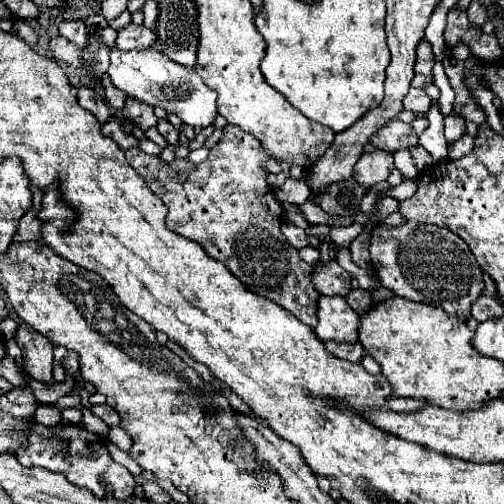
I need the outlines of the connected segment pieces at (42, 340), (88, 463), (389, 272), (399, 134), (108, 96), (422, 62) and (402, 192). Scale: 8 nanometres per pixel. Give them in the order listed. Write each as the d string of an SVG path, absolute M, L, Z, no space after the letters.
M19 325L15 341L21 347L23 369L31 379L53 385L53 345L47 337L31 329L29 325Z
M31 423L31 433L27 437L27 445L23 445L17 451L17 459L25 467L43 467L49 471L63 473L73 485L77 487L87 487L93 495L97 497L107 497L103 483L113 485L113 497L123 501L125 497L133 495L135 489L135 479L133 475L119 463L115 463L109 457L109 451L105 443L91 431L87 431L81 425L59 425L53 429L41 427L37 423Z
M393 213L371 231L369 253L381 285L395 295L443 307L463 321L471 319L471 305L483 293L485 285L477 259L459 235L429 223L405 221L401 213Z
M397 119L397 121L387 123L383 129L379 129L371 137L371 145L375 149L385 149L387 153L395 153L399 149L411 149L411 147L419 145L419 139L413 133L411 125Z
M109 77L103 79L103 91L105 91L105 101L107 101L107 105L113 107L113 109L117 109L117 111L121 111L123 105L125 105L127 95L121 93L121 91L109 81Z
M423 39L417 45L417 63L415 63L415 79L413 79L413 87L425 87L433 81L433 65L435 65L435 57L431 51L431 45Z
M405 179L401 185L397 185L397 187L389 189L389 191L387 191L387 195L389 195L389 197L395 197L395 199L399 199L399 201L403 201L403 199L413 197L413 193L415 193L415 191L417 191L417 183L415 183L415 181L411 181L411 179Z

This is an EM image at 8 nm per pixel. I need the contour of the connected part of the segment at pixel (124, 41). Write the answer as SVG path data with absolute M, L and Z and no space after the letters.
M129 23L127 27L117 31L115 47L121 51L133 51L133 49L147 49L155 41L155 33L147 29L145 25L135 25Z

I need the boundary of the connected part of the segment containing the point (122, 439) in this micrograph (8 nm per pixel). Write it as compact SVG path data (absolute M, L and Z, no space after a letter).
M111 427L109 431L109 441L113 441L119 449L123 451L129 451L131 445L133 445L133 439L129 437L129 433L125 433L121 427Z

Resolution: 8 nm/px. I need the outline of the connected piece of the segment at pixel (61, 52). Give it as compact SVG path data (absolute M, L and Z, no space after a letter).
M55 37L55 39L49 41L49 51L53 53L53 57L57 61L65 61L71 67L81 67L81 61L77 57L79 55L79 49L71 41L67 41L63 37Z

